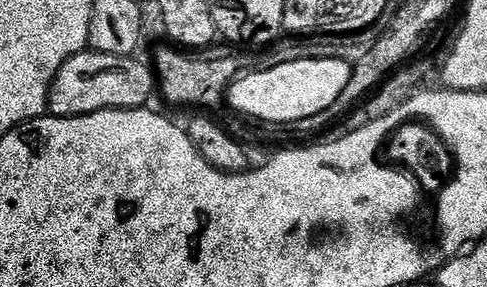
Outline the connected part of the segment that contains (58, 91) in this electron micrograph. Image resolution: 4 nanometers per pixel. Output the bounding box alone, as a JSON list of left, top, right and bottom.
[46,49,156,117]

